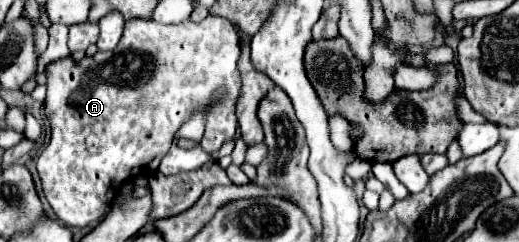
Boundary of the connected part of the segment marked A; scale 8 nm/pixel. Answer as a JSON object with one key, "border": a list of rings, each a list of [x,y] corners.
{"border":[[[207,16],[205,20],[201,22],[193,22],[191,18],[183,20],[181,24],[171,24],[171,26],[163,26],[163,24],[157,24],[155,20],[129,20],[125,22],[125,32],[117,44],[115,50],[111,52],[97,52],[93,58],[83,58],[81,62],[73,62],[73,58],[63,58],[63,60],[57,60],[53,64],[47,66],[47,98],[45,98],[45,116],[49,118],[49,124],[51,124],[51,140],[47,144],[47,148],[41,152],[39,160],[37,160],[37,170],[39,170],[39,176],[41,176],[41,182],[43,182],[43,192],[45,192],[45,198],[47,202],[51,204],[53,212],[57,214],[57,218],[65,224],[65,226],[89,226],[89,224],[95,224],[99,222],[107,212],[109,212],[109,204],[115,200],[117,192],[121,190],[123,182],[129,180],[131,176],[137,176],[137,174],[145,174],[153,162],[159,162],[167,150],[171,148],[171,142],[173,142],[173,136],[177,132],[177,128],[181,126],[181,120],[185,120],[185,116],[189,116],[189,112],[193,112],[193,104],[199,104],[199,102],[207,102],[205,96],[211,96],[211,92],[215,92],[215,88],[219,86],[225,86],[229,90],[229,96],[227,100],[223,102],[217,102],[213,110],[209,110],[209,120],[207,120],[207,128],[205,128],[205,136],[203,136],[203,148],[205,152],[217,152],[227,140],[235,140],[235,134],[237,134],[237,116],[235,116],[235,104],[239,100],[239,94],[237,90],[241,90],[241,78],[239,78],[239,72],[237,72],[237,60],[239,60],[239,38],[237,38],[237,32],[231,28],[231,22],[225,20],[225,18],[217,18],[217,16]]]}

